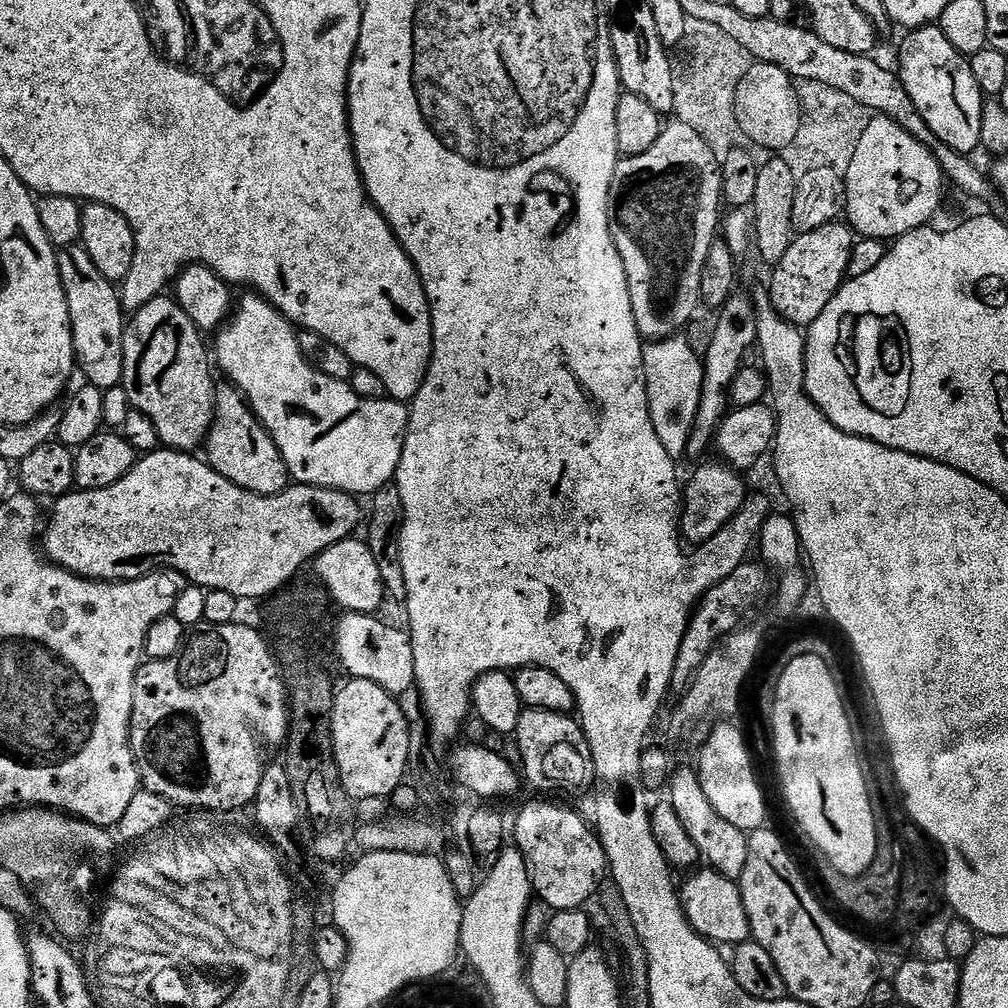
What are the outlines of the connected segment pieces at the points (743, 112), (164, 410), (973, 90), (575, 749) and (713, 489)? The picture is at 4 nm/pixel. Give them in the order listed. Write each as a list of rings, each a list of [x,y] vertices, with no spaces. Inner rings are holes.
[[[753,63],[746,78],[742,78],[736,95],[736,117],[749,145],[769,148],[772,154],[780,154],[791,145],[797,137],[803,116],[801,93],[796,92],[795,87],[797,85],[786,70],[773,64]]]
[[[159,295],[152,299],[142,307],[136,313],[131,315],[129,322],[125,325],[123,336],[123,378],[121,380],[121,387],[125,394],[127,394],[129,405],[137,412],[144,413],[152,422],[154,422],[155,429],[158,430],[160,443],[165,447],[172,449],[173,451],[195,451],[196,447],[200,447],[207,441],[209,426],[212,424],[212,420],[215,416],[215,389],[216,381],[212,376],[212,368],[214,372],[214,366],[212,358],[208,349],[202,339],[204,339],[203,333],[194,326],[194,322],[191,322],[190,316],[182,310],[179,303],[175,301],[173,297],[165,295]]]
[[[938,26],[914,28],[900,44],[900,68],[898,75],[906,86],[906,94],[914,102],[918,114],[930,126],[930,130],[946,146],[956,152],[972,154],[981,147],[982,110],[985,95],[978,90],[968,60],[950,42]]]
[[[530,708],[520,715],[520,721],[514,733],[514,744],[520,747],[520,760],[524,763],[522,767],[522,776],[525,781],[528,780],[536,788],[541,788],[541,793],[552,794],[548,792],[565,792],[568,796],[576,796],[579,792],[593,791],[596,783],[596,771],[594,762],[590,754],[588,740],[584,737],[584,729],[571,715],[563,712],[551,712],[550,710],[538,710]]]
[[[723,462],[708,464],[705,468],[700,468],[692,477],[687,477],[682,488],[682,511],[680,514],[680,531],[683,539],[689,545],[699,546],[705,544],[710,538],[718,534],[743,510],[745,502],[748,501],[750,489],[744,485],[744,480],[739,471],[729,468]]]

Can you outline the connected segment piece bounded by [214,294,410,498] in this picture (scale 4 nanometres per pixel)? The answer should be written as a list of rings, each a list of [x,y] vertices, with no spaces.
[[[244,295],[248,296],[241,300],[239,297],[234,315],[215,337],[214,360],[219,371],[221,368],[229,376],[225,377],[232,387],[244,395],[252,413],[274,438],[288,467],[289,477],[297,484],[351,492],[357,498],[371,497],[380,489],[389,487],[395,481],[398,462],[402,458],[402,446],[410,419],[409,405],[391,398],[364,400],[354,394],[349,381],[326,378],[326,374],[314,370],[310,362],[306,362],[298,346],[297,329],[286,317],[264,297]]]

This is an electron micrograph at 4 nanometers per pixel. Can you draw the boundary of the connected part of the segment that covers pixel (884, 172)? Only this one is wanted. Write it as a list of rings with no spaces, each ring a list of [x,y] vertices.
[[[879,114],[868,122],[843,177],[846,220],[853,233],[885,242],[925,227],[939,210],[946,189],[946,177],[936,155],[898,121]]]

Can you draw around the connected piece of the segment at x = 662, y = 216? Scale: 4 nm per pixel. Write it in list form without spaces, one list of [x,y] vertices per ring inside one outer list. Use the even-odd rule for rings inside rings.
[[[677,119],[671,123],[661,127],[658,142],[654,142],[646,154],[617,160],[608,195],[610,234],[626,270],[634,322],[641,337],[648,342],[669,340],[671,336],[683,333],[684,327],[695,318],[696,311],[701,310],[702,270],[722,224],[721,161],[694,126],[686,126],[686,122]]]

